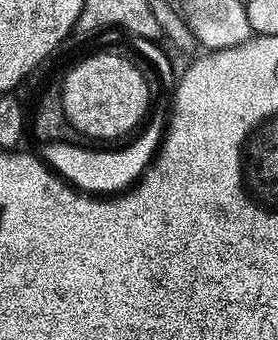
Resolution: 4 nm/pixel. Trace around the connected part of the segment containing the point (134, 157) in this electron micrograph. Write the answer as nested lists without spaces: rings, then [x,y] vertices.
[[[167,107],[153,109],[145,126],[139,131],[130,144],[116,150],[92,150],[79,143],[50,142],[43,145],[41,157],[58,176],[69,185],[83,193],[96,196],[110,196],[121,193],[135,185],[152,163],[154,155],[158,153],[165,130],[168,125]]]

